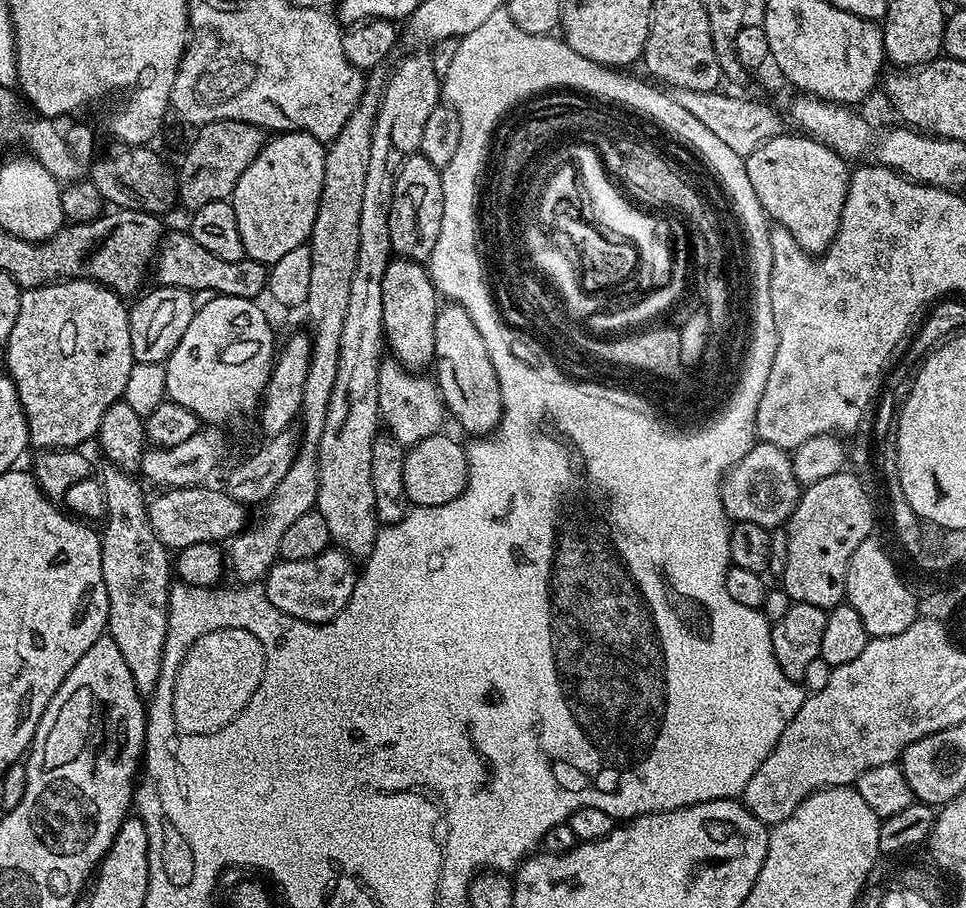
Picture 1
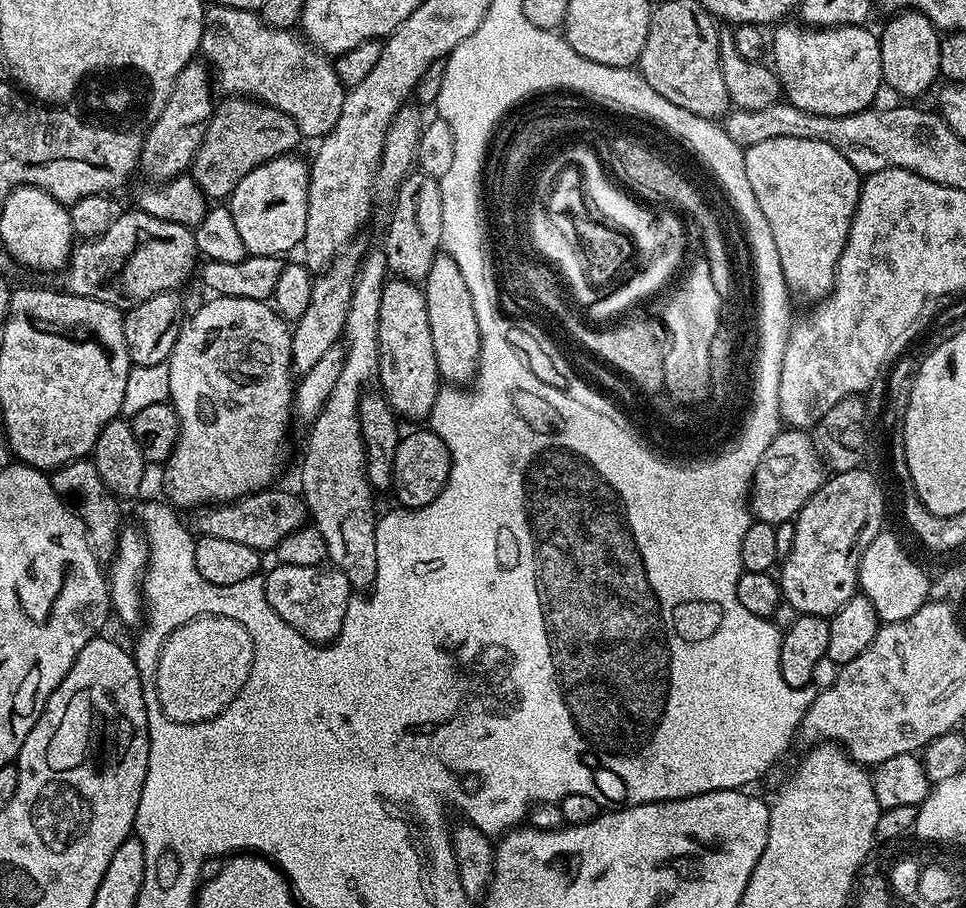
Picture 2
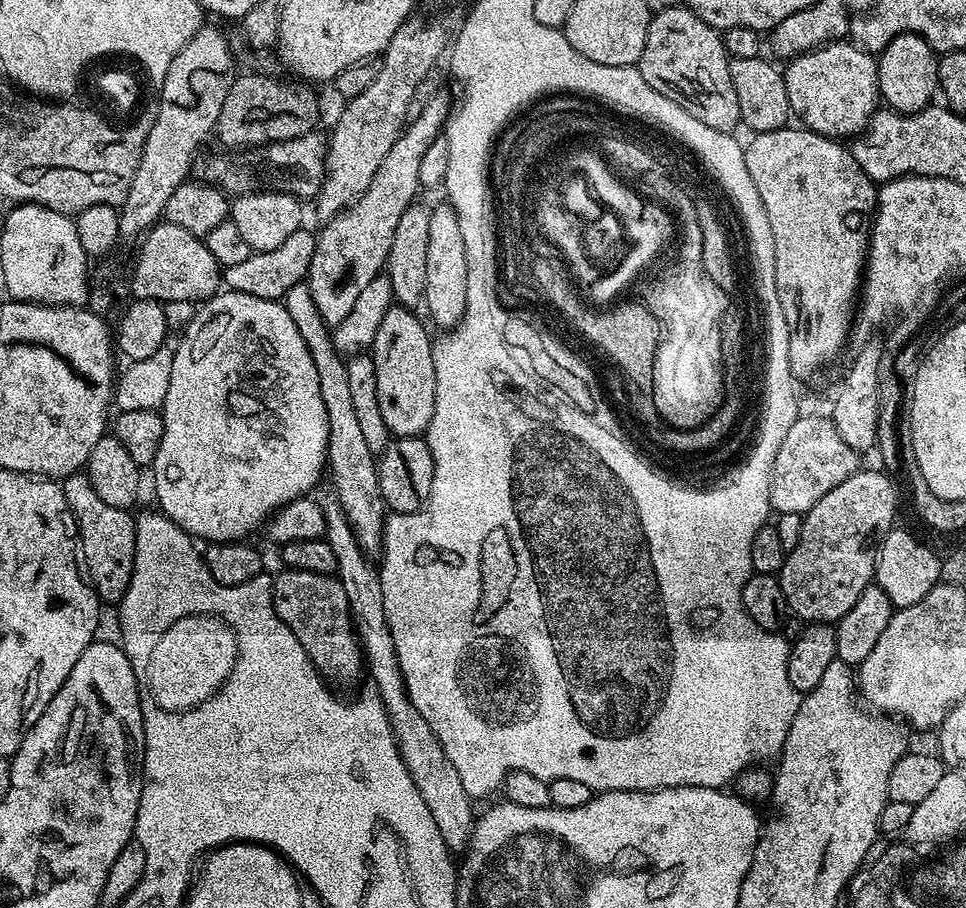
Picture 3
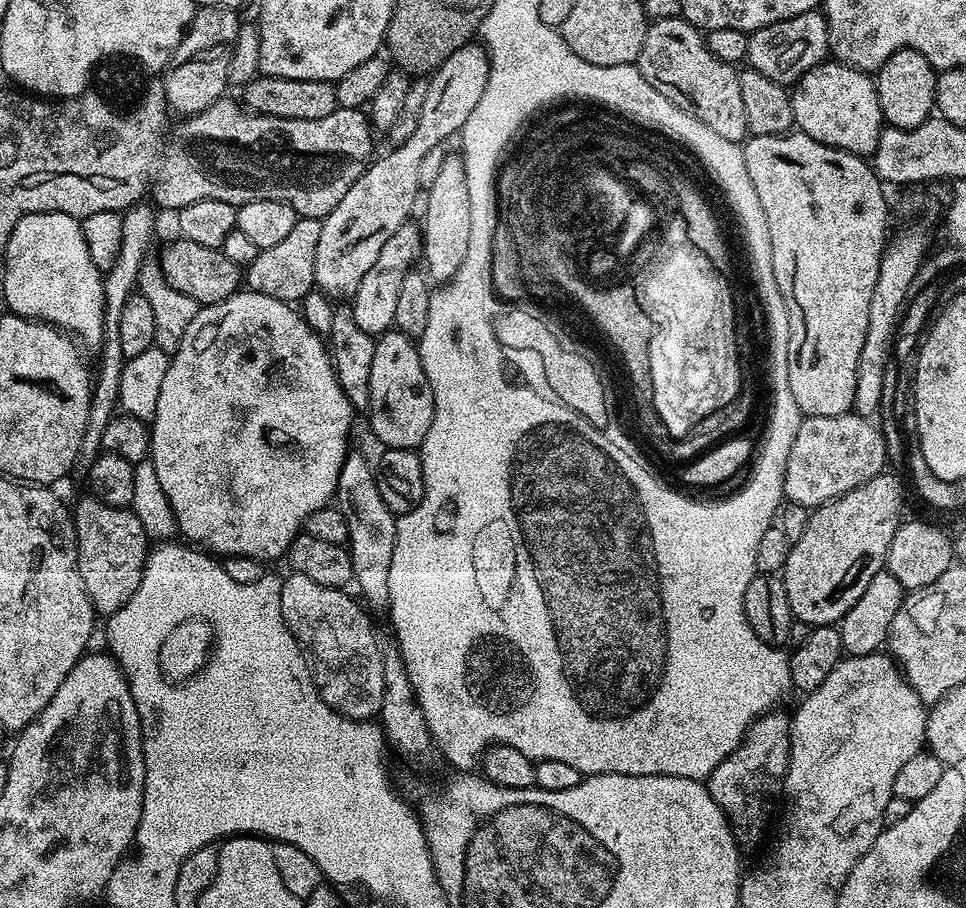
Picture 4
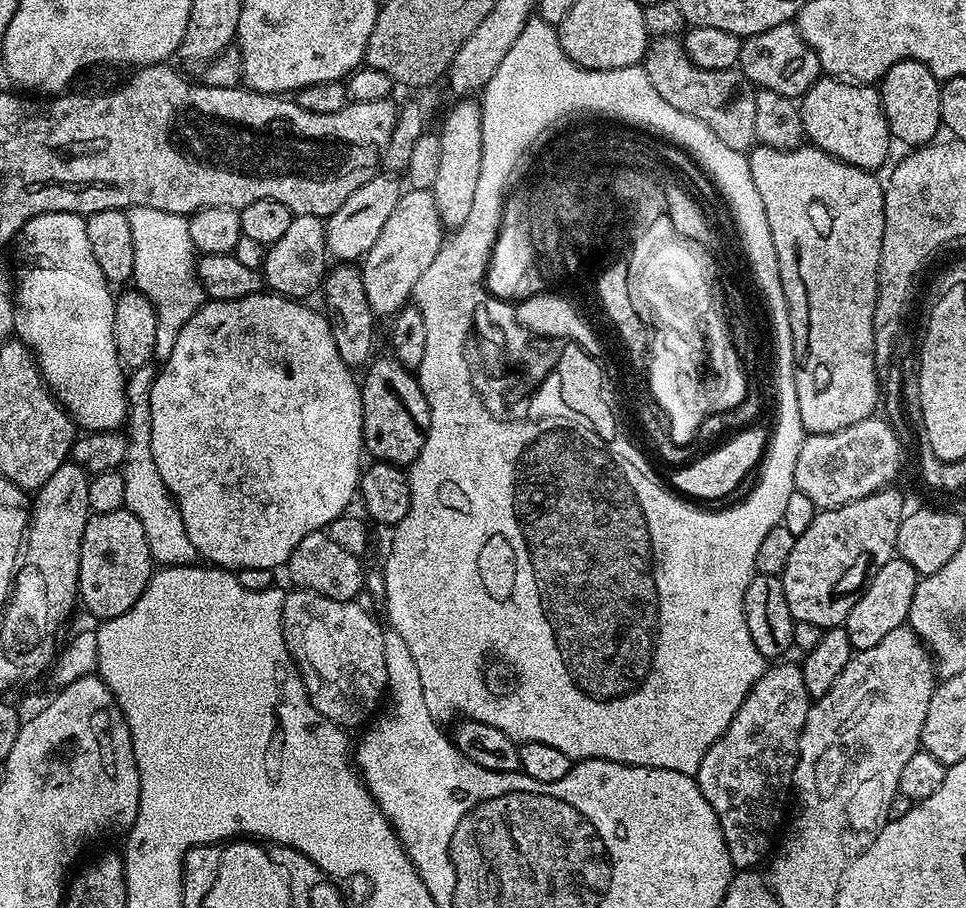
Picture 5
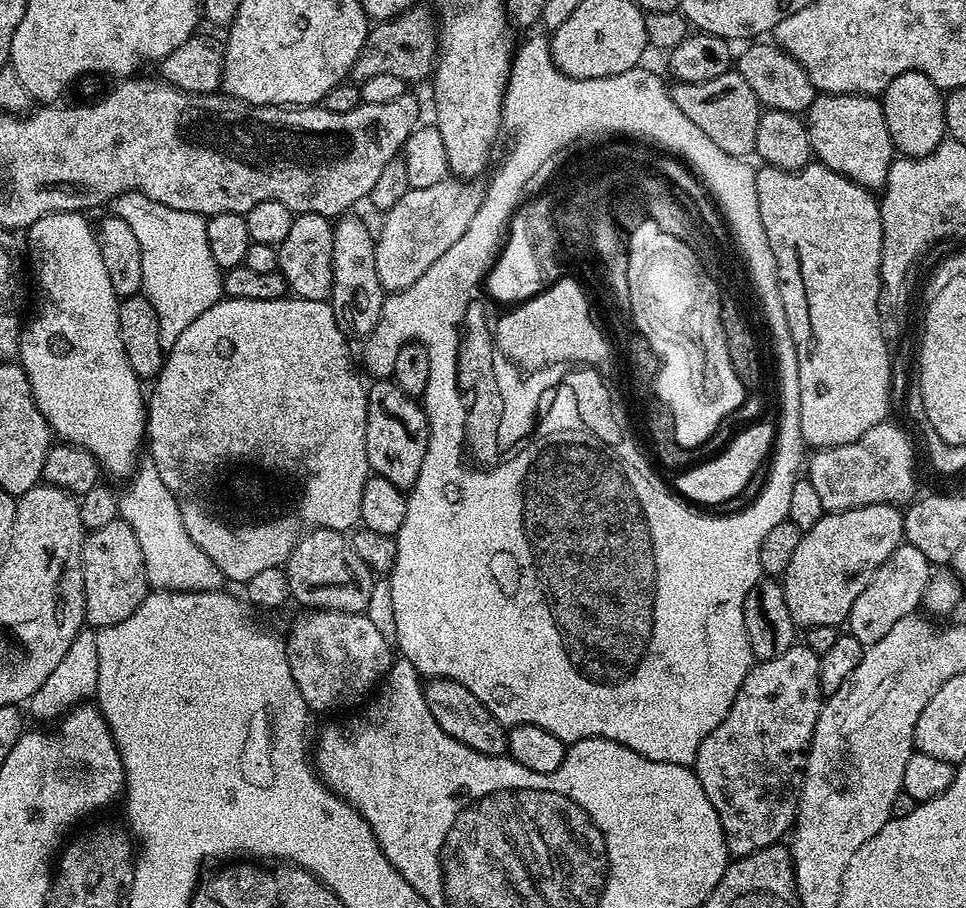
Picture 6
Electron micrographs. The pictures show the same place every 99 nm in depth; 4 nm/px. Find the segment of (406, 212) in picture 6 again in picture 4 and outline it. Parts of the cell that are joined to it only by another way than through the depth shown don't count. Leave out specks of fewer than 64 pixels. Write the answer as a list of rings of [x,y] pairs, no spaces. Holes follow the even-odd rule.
[[[406,222],[392,235],[386,246],[382,246],[382,254],[370,266],[366,278],[356,287],[350,300],[350,307],[354,314],[354,322],[358,322],[358,330],[362,330],[367,336],[379,338],[395,325],[394,310],[398,307],[398,294],[402,291],[402,282],[406,274],[413,271],[412,264],[422,256],[422,232],[412,222]]]

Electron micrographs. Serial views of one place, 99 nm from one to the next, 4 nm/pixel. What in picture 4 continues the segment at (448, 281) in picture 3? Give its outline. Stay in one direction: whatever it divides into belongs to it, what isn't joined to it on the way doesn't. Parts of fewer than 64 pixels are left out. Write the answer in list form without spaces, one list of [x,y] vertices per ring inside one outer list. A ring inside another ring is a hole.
[[[445,155],[442,170],[426,189],[426,196],[428,201],[424,204],[422,223],[422,264],[425,264],[423,267],[433,281],[447,282],[458,274],[458,266],[462,266],[462,258],[466,258],[466,246],[470,246],[470,194],[466,190],[463,156]]]

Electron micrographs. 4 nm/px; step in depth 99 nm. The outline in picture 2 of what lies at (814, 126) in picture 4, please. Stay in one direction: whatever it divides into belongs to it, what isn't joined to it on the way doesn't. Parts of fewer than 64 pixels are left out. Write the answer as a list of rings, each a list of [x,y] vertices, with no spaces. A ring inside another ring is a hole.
[[[784,22],[770,36],[770,64],[776,73],[777,80],[787,103],[798,106],[798,110],[806,110],[810,114],[823,116],[849,116],[865,112],[877,103],[876,95],[884,84],[882,74],[882,54],[880,42],[875,31],[855,24],[846,24],[842,28],[814,28],[801,26],[793,22]]]

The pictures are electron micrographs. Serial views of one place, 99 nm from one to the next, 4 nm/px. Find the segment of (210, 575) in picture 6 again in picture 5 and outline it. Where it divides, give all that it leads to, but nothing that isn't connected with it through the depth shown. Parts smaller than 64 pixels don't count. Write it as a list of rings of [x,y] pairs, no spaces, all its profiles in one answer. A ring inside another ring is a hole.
[[[147,364],[131,369],[126,376],[124,393],[128,403],[128,445],[122,465],[126,482],[124,507],[134,514],[134,518],[138,518],[138,522],[142,522],[150,554],[157,565],[195,565],[198,557],[194,542],[186,538],[186,526],[182,526],[182,514],[178,510],[176,499],[170,494],[166,482],[162,482],[162,474],[158,474],[158,466],[154,463],[154,450],[150,450],[150,390],[156,381],[156,373],[157,369],[152,364]]]

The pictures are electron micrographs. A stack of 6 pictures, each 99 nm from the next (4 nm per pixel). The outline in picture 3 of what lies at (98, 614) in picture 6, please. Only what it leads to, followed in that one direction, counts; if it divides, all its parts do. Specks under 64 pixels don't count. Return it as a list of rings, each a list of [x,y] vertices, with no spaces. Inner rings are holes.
[[[83,471],[65,476],[62,487],[72,519],[78,525],[78,552],[87,579],[105,605],[115,605],[126,594],[135,566],[136,521],[133,513],[127,508],[102,502],[98,490],[94,490],[90,478]]]

